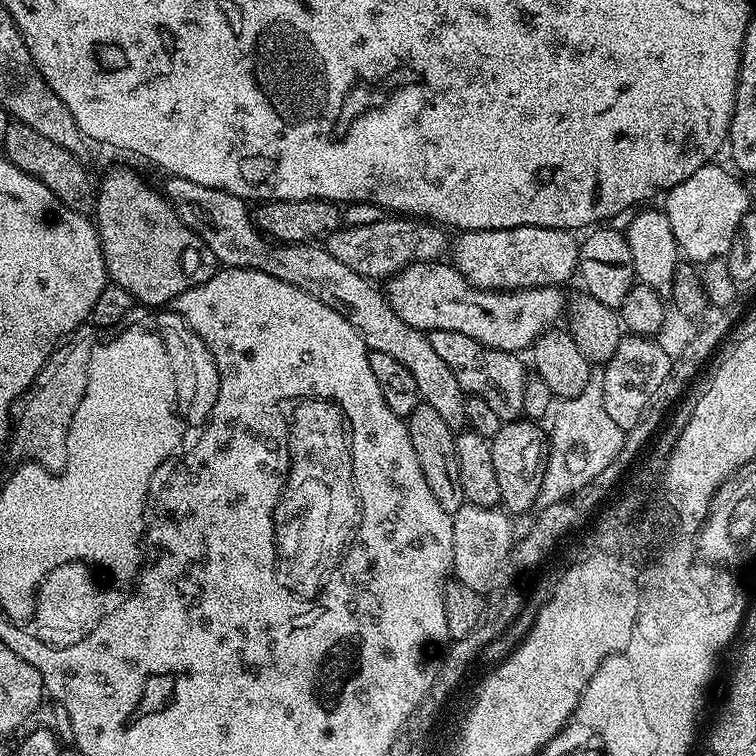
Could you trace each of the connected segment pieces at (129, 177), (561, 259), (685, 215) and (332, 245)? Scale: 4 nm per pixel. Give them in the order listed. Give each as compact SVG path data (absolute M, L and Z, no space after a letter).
M112 168L101 178L100 184L98 180L98 187L94 192L94 223L97 232L100 234L100 245L102 246L102 254L106 262L109 281L118 286L122 286L122 290L126 290L132 295L133 301L140 303L141 300L144 304L171 305L178 294L182 294L186 290L190 290L199 284L205 284L218 271L216 256L202 242L202 238L198 238L198 234L194 234L194 230L190 230L190 226L186 226L182 222L182 218L178 218L178 214L170 206L168 199L164 197L163 191L159 187L151 188L138 173L131 172L128 168Z
M542 226L460 232L450 256L453 256L454 267L474 287L483 288L485 292L564 286L571 276L573 279L577 275L580 262L580 246L577 237L572 236L575 235L571 231Z
M710 163L700 167L690 178L672 188L664 198L664 211L670 219L670 228L681 253L696 264L723 259L729 252L734 231L750 210L750 197L745 185L718 165Z
M385 218L369 224L341 226L335 232L327 234L326 247L330 254L334 254L334 258L338 258L338 262L343 262L345 266L350 266L350 270L368 277L373 282L380 282L380 279L383 281L385 278L391 278L411 264L426 264L439 261L443 257L440 255L444 251L445 255L450 248L450 236L448 240L447 235L449 236L449 233L441 225L429 222L424 218Z

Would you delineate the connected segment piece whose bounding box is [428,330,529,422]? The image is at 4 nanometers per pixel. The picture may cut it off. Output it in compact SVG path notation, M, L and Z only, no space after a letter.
M454 330L430 332L428 341L442 362L450 366L454 378L458 378L460 387L468 396L482 398L482 402L487 402L494 409L494 414L498 414L501 422L521 419L524 410L522 394L526 390L529 373L524 372L524 364L517 353L482 346L474 342L474 338L466 338L466 334L454 334Z

